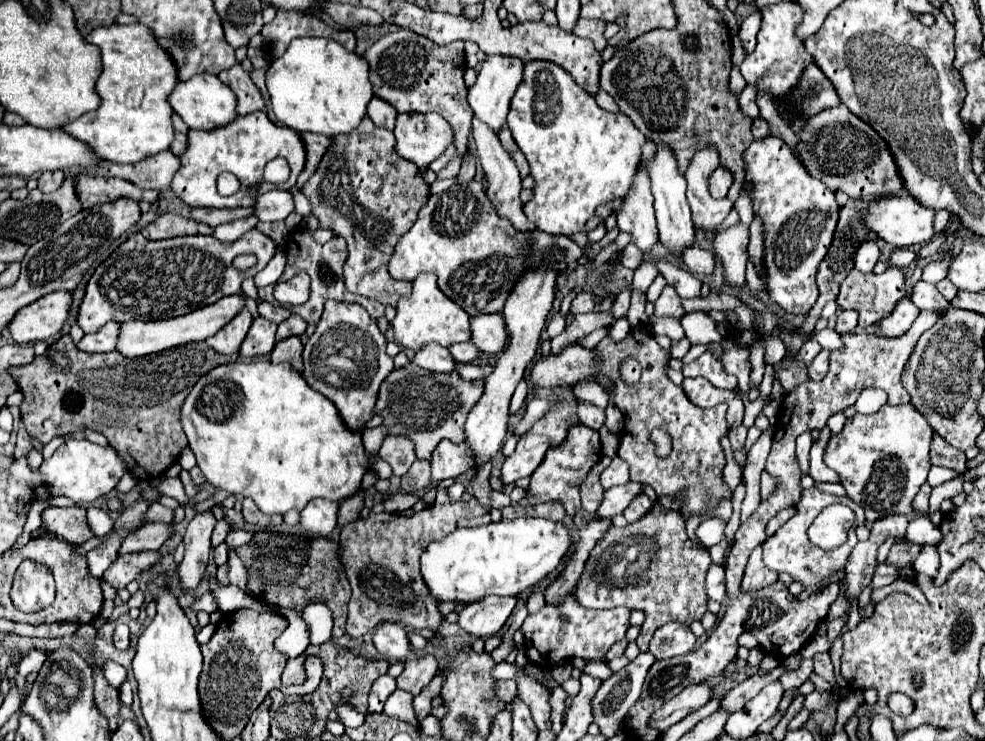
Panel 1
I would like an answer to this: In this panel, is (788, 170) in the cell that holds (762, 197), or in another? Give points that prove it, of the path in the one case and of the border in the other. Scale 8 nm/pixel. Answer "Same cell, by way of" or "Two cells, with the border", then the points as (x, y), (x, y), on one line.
Same cell, by way of (777, 186)

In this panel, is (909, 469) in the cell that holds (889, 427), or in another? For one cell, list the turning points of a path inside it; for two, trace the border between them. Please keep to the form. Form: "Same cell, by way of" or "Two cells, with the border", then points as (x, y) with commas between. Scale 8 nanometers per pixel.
Same cell, by way of (905, 448)

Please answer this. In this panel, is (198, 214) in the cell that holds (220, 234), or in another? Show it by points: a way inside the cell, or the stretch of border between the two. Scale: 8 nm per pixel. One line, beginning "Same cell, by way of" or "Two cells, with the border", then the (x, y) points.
Two cells, with the border (215, 229), (221, 224), (241, 218), (248, 218), (253, 215)

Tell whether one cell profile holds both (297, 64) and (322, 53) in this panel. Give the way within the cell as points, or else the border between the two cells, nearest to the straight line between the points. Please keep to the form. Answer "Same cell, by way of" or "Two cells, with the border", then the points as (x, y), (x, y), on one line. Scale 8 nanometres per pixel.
Same cell, by way of (308, 58)

